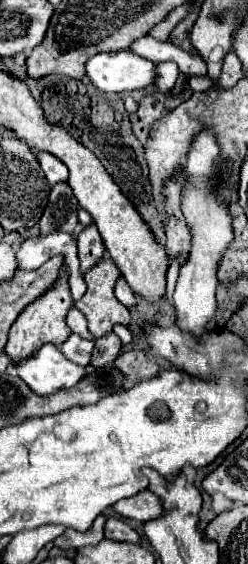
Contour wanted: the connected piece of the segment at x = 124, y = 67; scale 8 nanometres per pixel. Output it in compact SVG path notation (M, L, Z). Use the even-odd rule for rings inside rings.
M130 49L100 53L86 63L86 75L104 93L124 93L150 87L156 81L156 65Z

